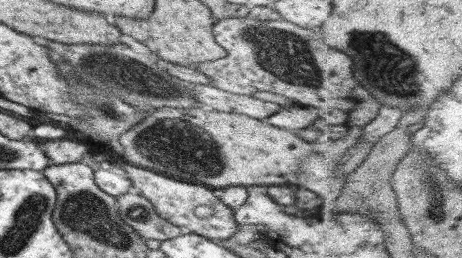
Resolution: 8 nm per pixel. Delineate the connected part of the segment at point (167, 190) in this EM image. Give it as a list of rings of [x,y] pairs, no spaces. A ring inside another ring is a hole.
[[[121,163],[121,169],[127,173],[133,189],[147,198],[153,204],[155,211],[169,223],[187,227],[191,233],[211,241],[224,241],[237,235],[238,223],[234,220],[233,208],[225,205],[211,189],[205,189],[203,185],[181,183],[178,179],[169,179],[159,172],[133,167],[129,163]]]

